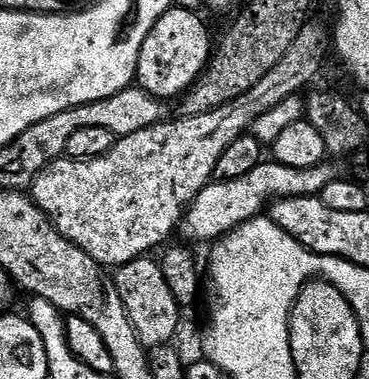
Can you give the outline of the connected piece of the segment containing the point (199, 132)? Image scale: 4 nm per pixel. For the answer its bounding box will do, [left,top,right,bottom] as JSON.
[32,21,328,269]

